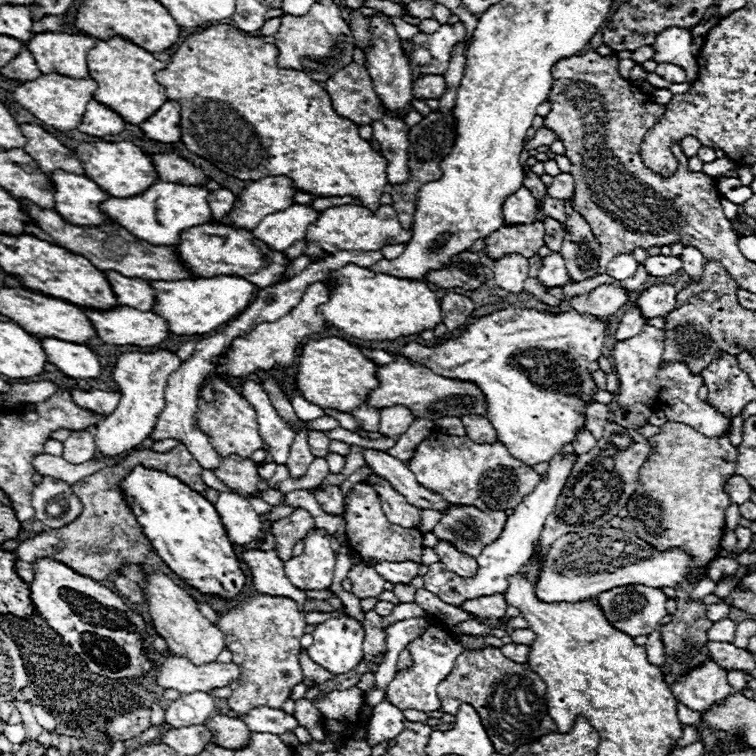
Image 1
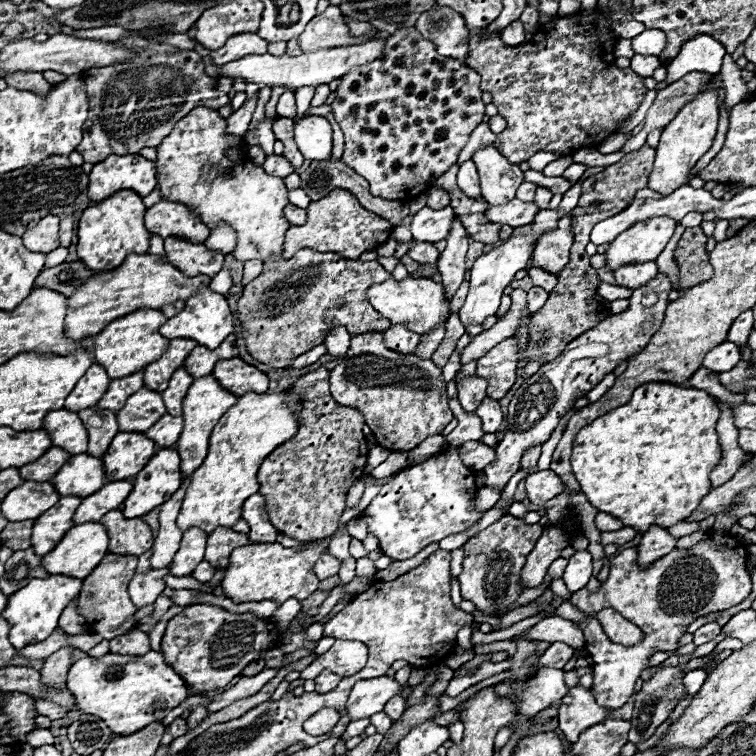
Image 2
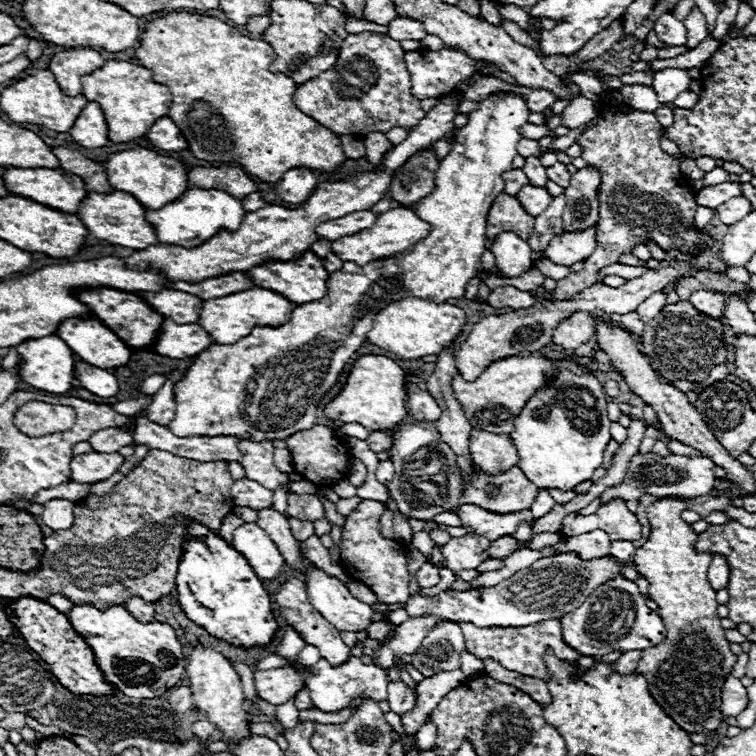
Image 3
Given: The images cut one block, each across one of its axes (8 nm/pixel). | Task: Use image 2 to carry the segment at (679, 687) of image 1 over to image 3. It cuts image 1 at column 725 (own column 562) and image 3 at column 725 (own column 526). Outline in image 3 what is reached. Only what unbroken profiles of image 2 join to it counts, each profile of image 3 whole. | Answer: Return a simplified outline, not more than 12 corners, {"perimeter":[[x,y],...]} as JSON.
{"perimeter":[[728,676],[722,690],[722,714],[738,716],[748,704],[746,688]]}

